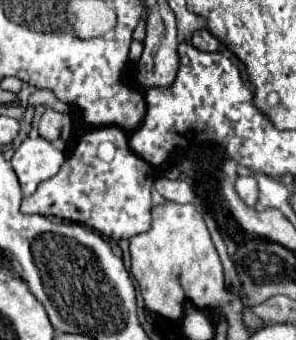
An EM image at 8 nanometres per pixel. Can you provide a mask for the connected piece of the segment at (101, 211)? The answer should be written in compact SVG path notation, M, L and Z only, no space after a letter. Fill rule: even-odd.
M98 127L90 129L82 137L72 157L64 161L64 165L54 177L42 181L36 193L22 201L22 211L84 223L114 241L130 239L150 229L152 181L152 165L136 157L136 153L132 153L128 145L128 135L120 127ZM104 141L116 147L112 161L102 161L98 155L98 147Z

